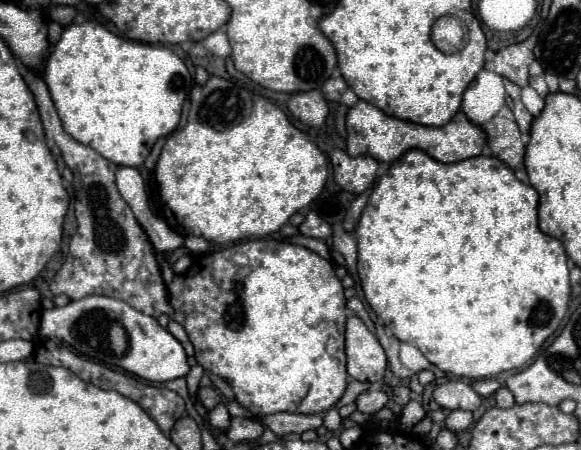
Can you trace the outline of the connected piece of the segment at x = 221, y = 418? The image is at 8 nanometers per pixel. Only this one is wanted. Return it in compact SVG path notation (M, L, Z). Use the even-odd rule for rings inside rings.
M220 403L216 405L212 411L210 411L210 425L218 431L226 431L228 425L230 425L230 415L228 415L228 409Z

